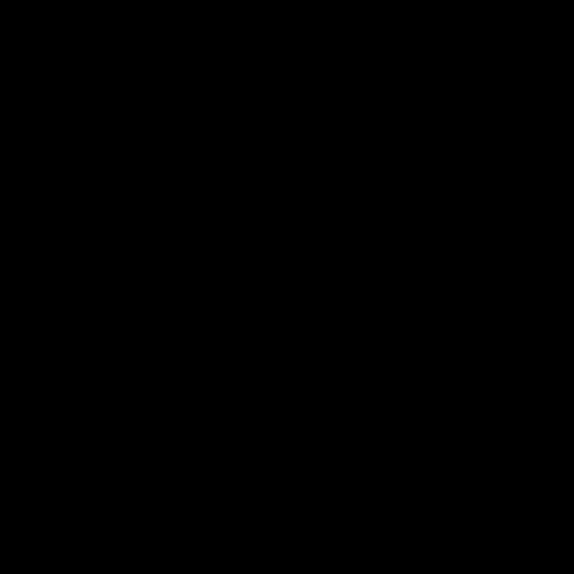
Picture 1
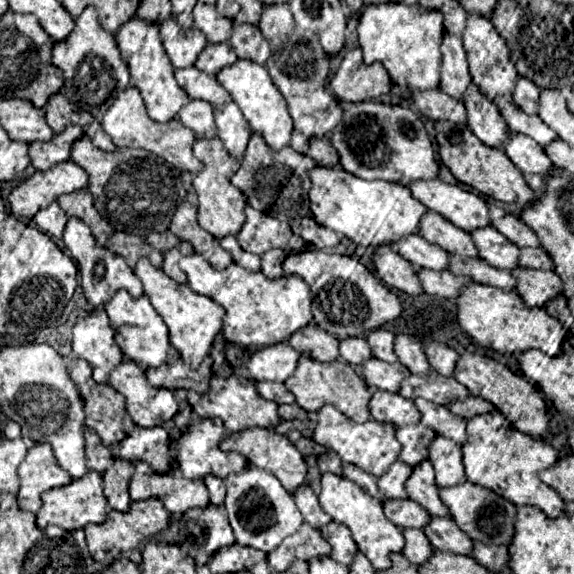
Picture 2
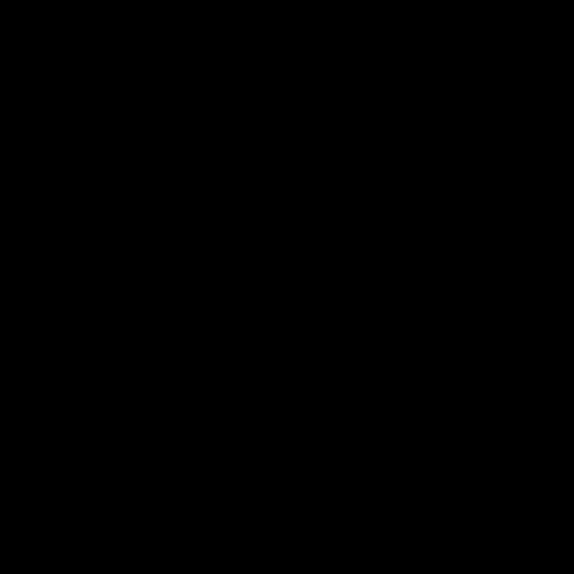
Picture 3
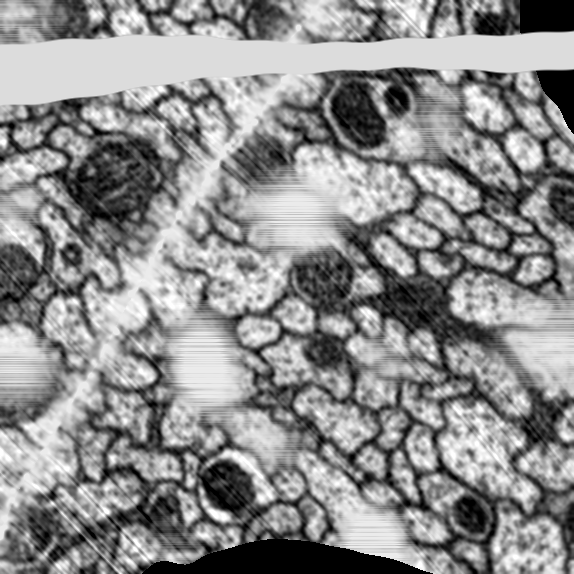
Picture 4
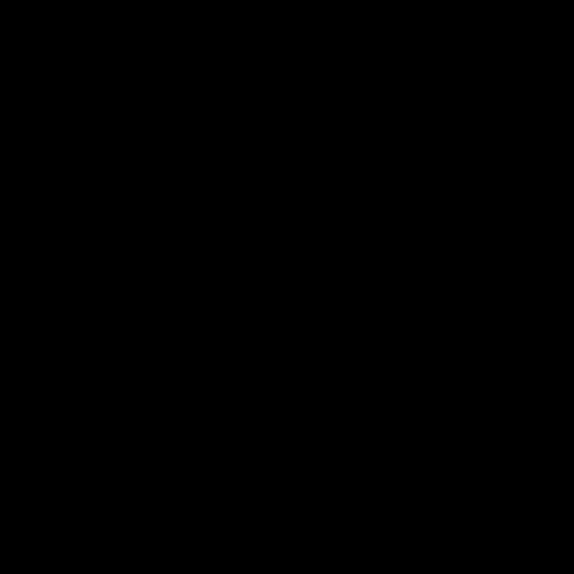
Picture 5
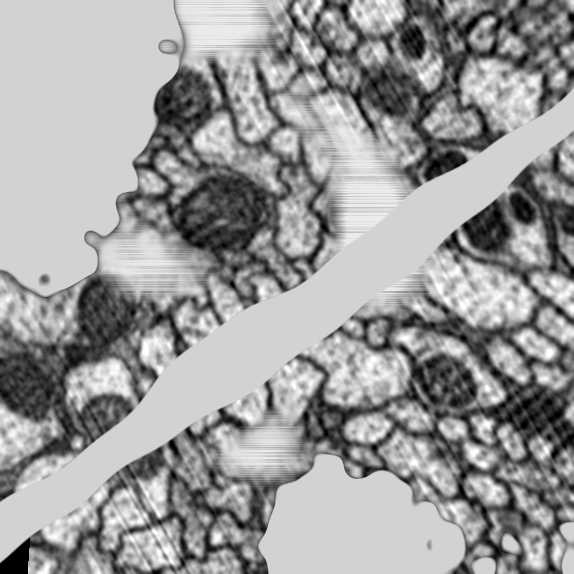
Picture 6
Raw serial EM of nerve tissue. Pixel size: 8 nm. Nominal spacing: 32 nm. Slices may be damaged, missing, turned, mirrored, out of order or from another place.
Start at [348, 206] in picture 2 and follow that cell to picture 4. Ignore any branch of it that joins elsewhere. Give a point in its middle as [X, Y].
[367, 192]

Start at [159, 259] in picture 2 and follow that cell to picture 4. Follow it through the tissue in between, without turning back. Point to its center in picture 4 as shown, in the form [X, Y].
[103, 231]

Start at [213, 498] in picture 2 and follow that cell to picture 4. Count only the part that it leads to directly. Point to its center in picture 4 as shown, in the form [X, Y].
[191, 461]

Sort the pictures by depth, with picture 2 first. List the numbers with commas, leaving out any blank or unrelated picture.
2, 6, 4

